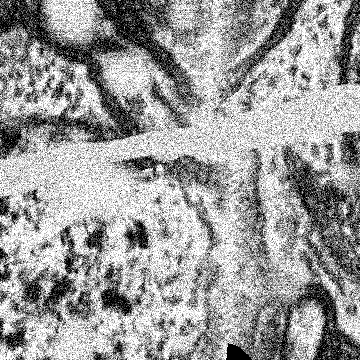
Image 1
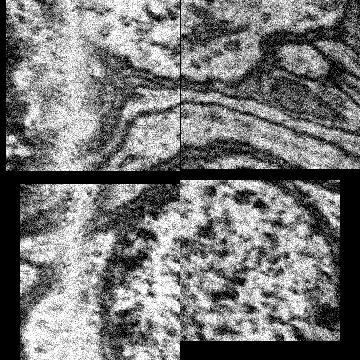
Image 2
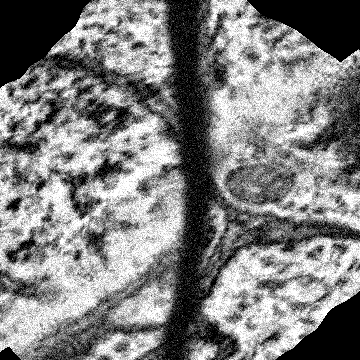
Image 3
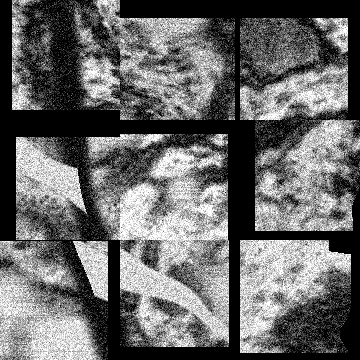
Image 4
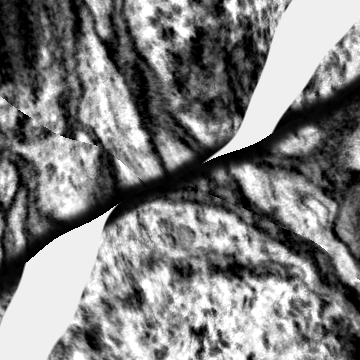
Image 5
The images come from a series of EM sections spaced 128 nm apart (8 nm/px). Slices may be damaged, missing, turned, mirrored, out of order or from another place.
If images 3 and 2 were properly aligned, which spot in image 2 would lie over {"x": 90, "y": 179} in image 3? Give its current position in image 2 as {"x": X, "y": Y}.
{"x": 185, "y": 262}

